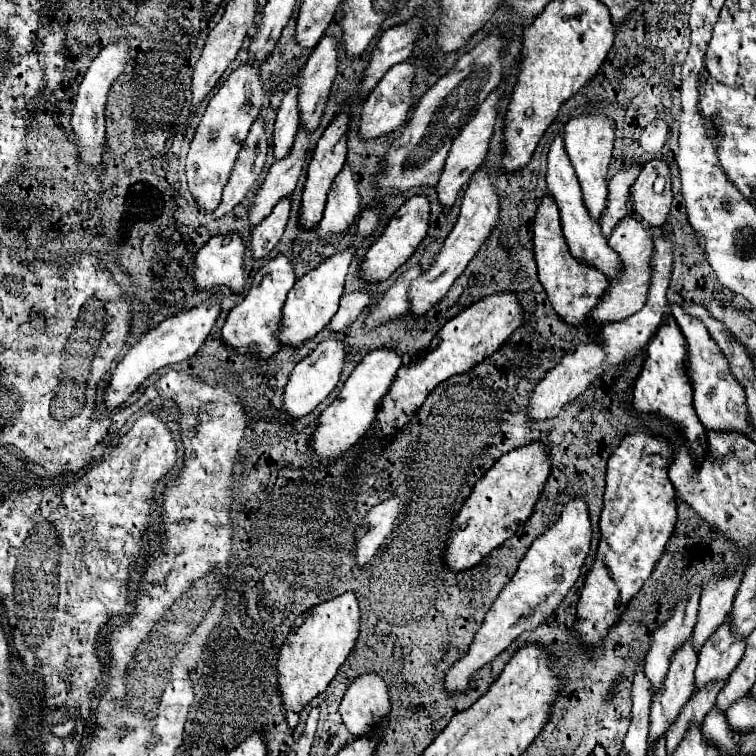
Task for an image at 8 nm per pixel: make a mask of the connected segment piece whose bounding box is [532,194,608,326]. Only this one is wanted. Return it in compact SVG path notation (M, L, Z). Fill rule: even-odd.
M546 194L542 198L542 202L538 204L532 234L534 234L532 240L534 240L534 256L536 256L536 264L538 264L538 278L546 290L554 310L568 324L574 324L574 326L586 324L590 310L596 306L608 280L604 278L604 274L600 270L594 270L590 264L584 264L582 260L578 260L570 254L570 248L564 240L562 226L560 226L560 212L550 194Z

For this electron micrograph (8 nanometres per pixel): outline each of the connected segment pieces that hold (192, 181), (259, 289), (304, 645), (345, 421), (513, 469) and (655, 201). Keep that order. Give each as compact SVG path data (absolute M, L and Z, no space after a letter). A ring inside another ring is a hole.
M258 62L240 64L228 76L228 80L218 88L218 92L210 98L206 112L194 132L194 138L188 150L188 158L186 158L188 188L206 210L214 210L220 204L222 188L226 186L230 178L230 172L236 164L244 138L248 136L250 126L258 118L266 98L268 98L268 92L264 88Z
M278 254L276 258L268 260L256 272L246 298L230 310L230 314L224 322L224 328L222 328L222 340L228 346L236 348L238 352L248 352L252 346L258 346L258 348L254 348L254 352L260 358L270 358L280 348L278 332L282 330L282 308L284 308L286 296L288 296L290 288L294 286L294 282L296 282L294 264L286 254Z
M344 592L324 604L306 610L292 626L278 658L278 688L284 698L286 722L296 728L304 706L328 688L338 668L344 664L348 654L360 636L360 608L354 592Z
M392 346L372 350L362 358L362 362L344 382L344 388L340 390L338 398L322 412L322 416L318 420L318 428L312 436L312 448L314 448L312 458L314 460L320 460L324 464L338 460L340 454L344 454L350 446L354 446L368 432L368 428L376 420L380 402L386 396L386 392L390 390L390 384L394 382L400 366L402 366L402 354L398 348L394 350Z
M532 442L530 446L516 448L504 454L480 482L476 482L470 498L454 518L450 528L450 542L446 562L452 570L466 570L476 566L488 552L504 544L516 534L516 530L532 516L544 484L550 478L552 458L544 442Z
M650 160L644 164L636 182L632 184L630 202L634 212L640 214L648 226L656 228L666 222L670 202L672 202L672 190L670 190L670 170L664 160ZM658 176L666 180L666 188L662 194L656 194L652 190L652 184Z

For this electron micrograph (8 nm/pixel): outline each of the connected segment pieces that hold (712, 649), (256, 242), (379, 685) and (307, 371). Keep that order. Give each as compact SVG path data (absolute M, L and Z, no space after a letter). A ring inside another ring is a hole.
M728 620L708 638L698 652L698 666L694 676L694 692L712 682L726 682L744 654L744 642L728 638Z
M282 198L274 206L272 214L268 218L264 218L258 226L254 226L252 242L250 242L254 258L266 256L280 242L282 232L288 222L288 214L290 214L290 198Z
M376 672L358 676L340 702L340 714L352 736L362 736L390 714L390 696L384 678Z
M326 338L322 340L306 358L302 358L294 372L290 374L290 380L286 384L284 390L284 414L292 416L292 418L302 418L308 412L312 412L338 384L342 368L346 364L346 344L342 340L336 338Z

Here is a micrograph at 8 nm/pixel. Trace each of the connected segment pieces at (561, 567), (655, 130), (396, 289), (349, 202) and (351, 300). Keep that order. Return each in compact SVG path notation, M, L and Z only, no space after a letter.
M573 498L566 504L568 506L564 506L558 522L532 542L512 582L508 582L508 586L500 592L500 596L488 610L480 630L476 632L470 644L468 654L448 670L444 680L444 688L448 694L466 692L472 676L482 666L492 662L500 652L504 652L524 630L532 630L540 622L544 622L546 616L552 614L552 610L560 604L560 600L578 580L580 568L590 552L590 538L592 538L590 512L586 503L580 498Z
M664 120L650 122L640 134L640 148L644 152L660 152L668 136L668 124Z
M412 266L406 272L402 272L396 282L390 286L390 290L384 294L384 298L372 308L372 312L366 318L366 328L372 330L384 322L388 322L390 318L404 314L410 308L410 296L408 296L408 288L410 282L414 282L424 270L420 266Z
M346 162L346 166L340 170L340 174L334 178L330 186L326 208L324 208L324 218L318 224L318 234L324 240L340 236L352 226L358 212L360 212L358 182L356 182L356 174Z
M356 290L356 292L344 294L344 300L340 302L340 308L334 314L332 322L328 324L328 328L334 332L344 332L360 316L360 312L366 310L372 302L374 302L372 290Z

